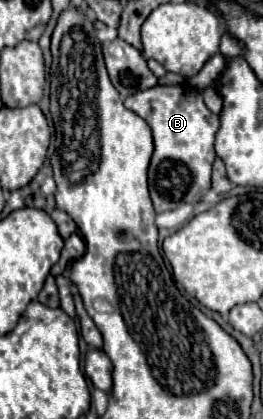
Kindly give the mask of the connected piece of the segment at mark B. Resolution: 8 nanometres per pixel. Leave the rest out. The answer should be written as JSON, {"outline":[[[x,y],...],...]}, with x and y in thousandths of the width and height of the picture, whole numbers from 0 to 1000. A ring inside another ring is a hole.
{"outline":[[[593,203],[479,232],[471,255],[532,274],[578,308],[586,370],[563,403],[563,437],[593,508],[669,499],[692,484],[753,484],[798,451],[798,413],[821,375],[814,322],[829,313],[829,274],[776,251],[768,222],[722,203]]]}

